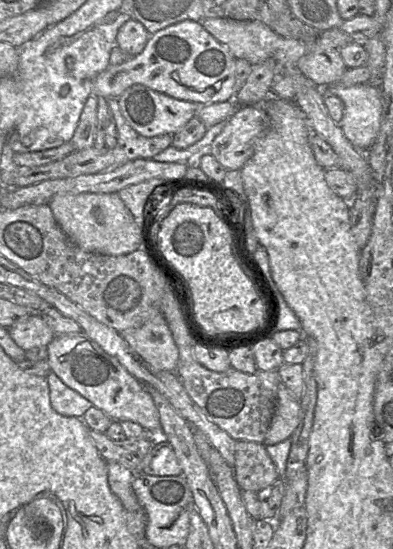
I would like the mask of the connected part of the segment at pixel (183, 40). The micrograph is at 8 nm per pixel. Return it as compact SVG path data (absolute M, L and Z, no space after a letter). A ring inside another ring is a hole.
M184 20L151 35L144 50L119 65L109 65L93 81L93 93L118 99L135 84L170 97L199 105L234 100L235 61L229 48L210 34L200 22Z

